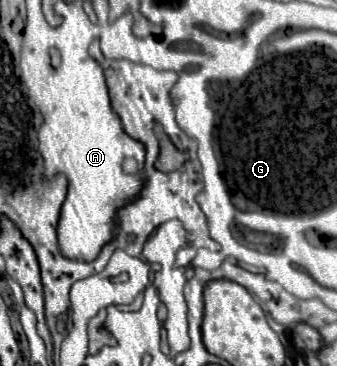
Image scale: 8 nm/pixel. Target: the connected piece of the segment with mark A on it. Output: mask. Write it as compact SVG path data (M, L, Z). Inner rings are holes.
M91 56L83 64L73 64L71 68L67 68L67 74L51 72L51 78L45 86L29 88L29 96L37 104L41 116L43 116L43 124L41 124L41 132L39 132L39 152L43 156L43 160L53 162L51 168L57 168L57 172L65 174L67 182L69 182L67 202L63 202L59 226L57 226L61 252L67 258L91 262L97 258L101 248L109 240L115 238L115 212L121 206L129 204L143 186L141 174L143 174L143 162L145 162L145 148L141 142L129 138L123 132L121 120L111 110L109 92L105 86L101 66ZM125 156L133 156L137 160L137 164L139 164L137 174L123 172Z

